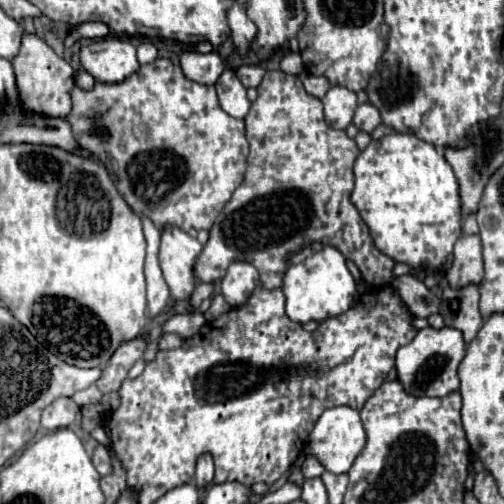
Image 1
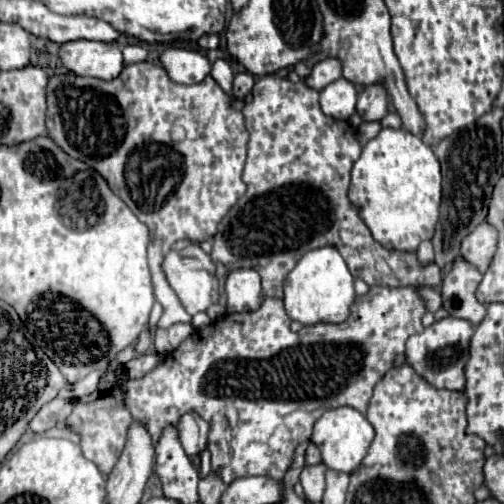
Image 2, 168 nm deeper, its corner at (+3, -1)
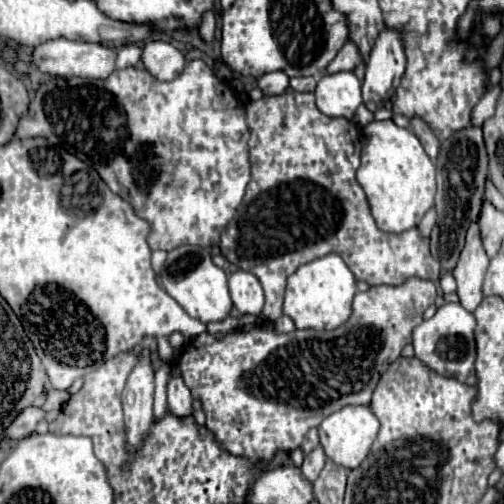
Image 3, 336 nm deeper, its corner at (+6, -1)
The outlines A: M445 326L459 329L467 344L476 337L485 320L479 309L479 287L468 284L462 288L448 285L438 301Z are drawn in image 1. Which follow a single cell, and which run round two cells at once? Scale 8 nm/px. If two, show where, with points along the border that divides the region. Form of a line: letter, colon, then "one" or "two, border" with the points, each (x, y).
A: one

